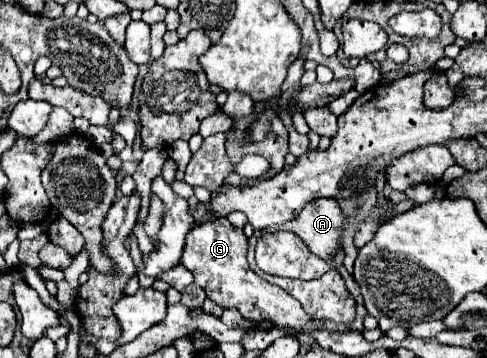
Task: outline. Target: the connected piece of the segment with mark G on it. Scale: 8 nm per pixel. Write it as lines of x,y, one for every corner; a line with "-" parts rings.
218,218
214,222
200,224
190,232
190,238
186,238
186,250
182,254
182,266
186,266
194,274
194,284
204,288
210,300
214,300
222,308
238,308
246,320
270,320
278,328
288,324
286,328
292,330
322,330
324,322
310,318
296,298
292,298
280,286
262,280
256,272
250,270
246,252
246,234
240,228
234,228
228,218

